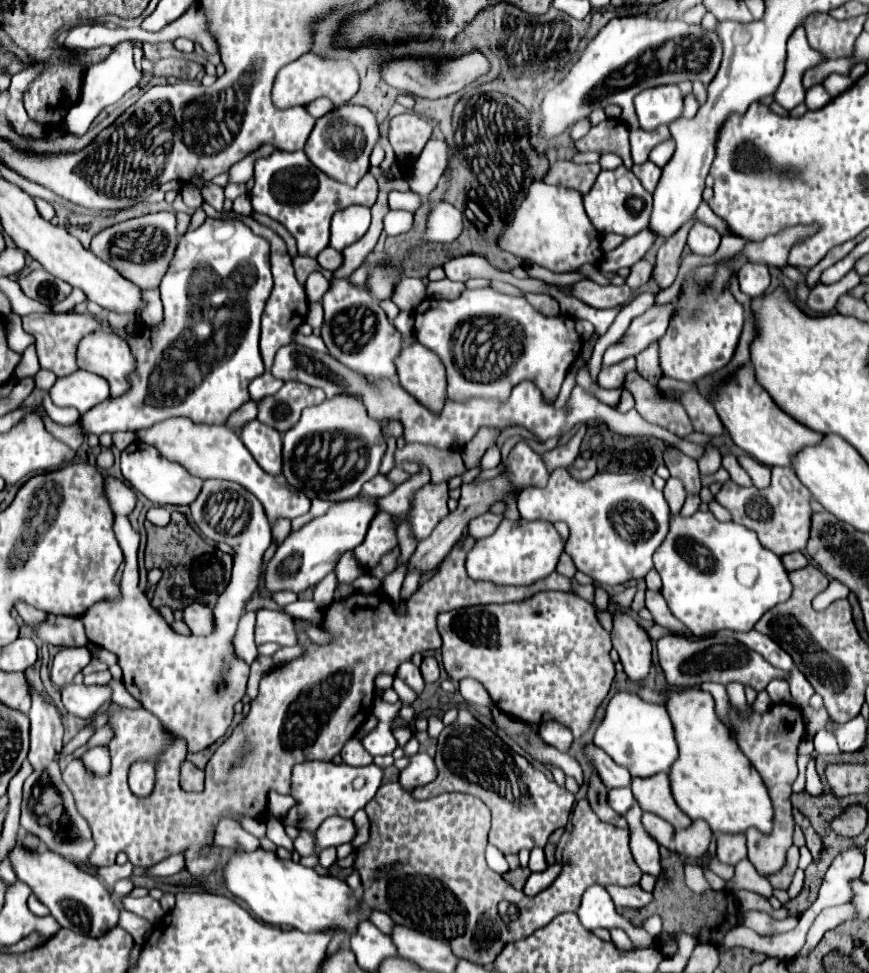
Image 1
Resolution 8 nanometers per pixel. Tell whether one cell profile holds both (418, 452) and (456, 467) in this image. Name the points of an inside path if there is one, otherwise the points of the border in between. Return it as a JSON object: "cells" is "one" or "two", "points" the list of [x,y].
{"cells":"one","points":[[437,460]]}

